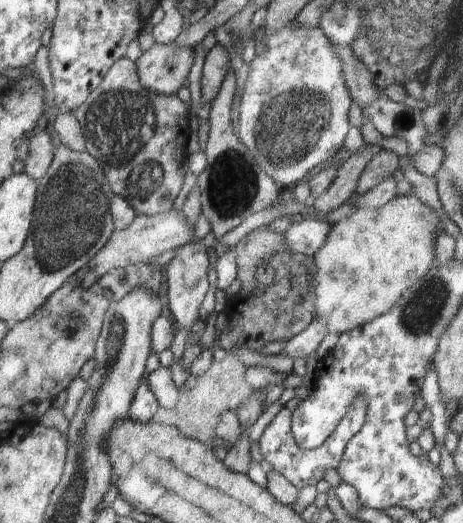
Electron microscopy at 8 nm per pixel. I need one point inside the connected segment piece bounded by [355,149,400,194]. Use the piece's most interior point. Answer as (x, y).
(382, 165)

